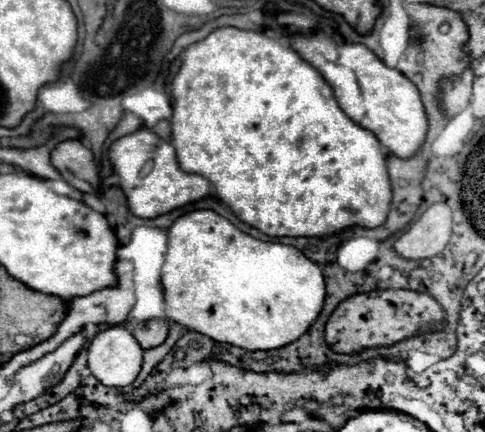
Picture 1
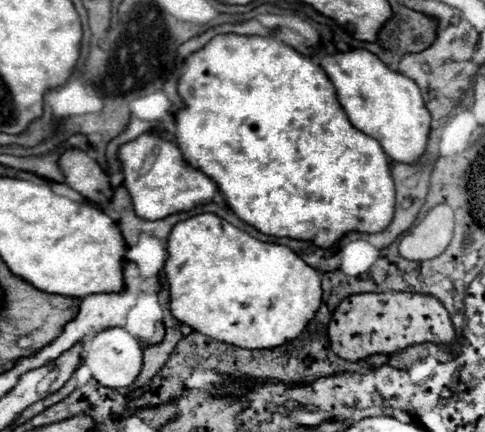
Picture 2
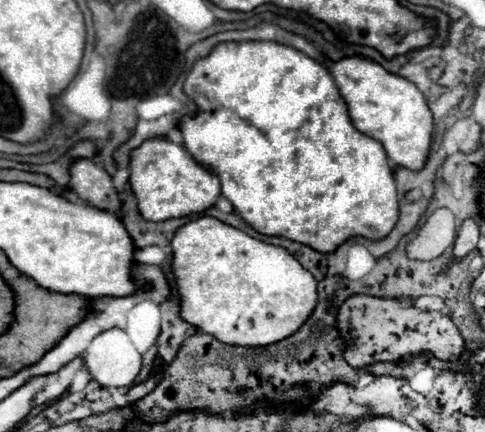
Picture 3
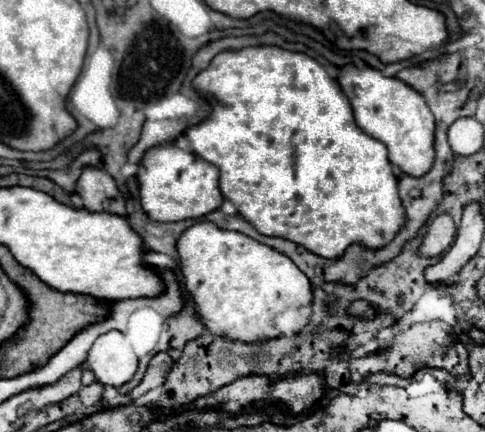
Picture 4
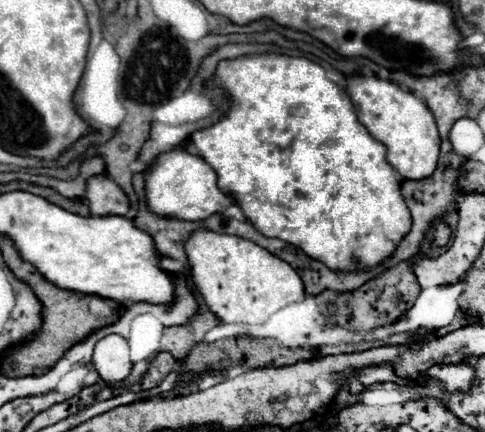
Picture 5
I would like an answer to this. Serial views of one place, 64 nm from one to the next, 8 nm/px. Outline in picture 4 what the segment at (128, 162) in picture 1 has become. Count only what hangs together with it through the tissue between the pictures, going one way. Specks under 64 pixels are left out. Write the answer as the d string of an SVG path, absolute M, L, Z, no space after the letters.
M174 142L152 146L144 152L136 172L140 188L140 204L150 220L176 222L186 218L202 218L220 208L222 194L218 188L218 168L200 160L192 152L180 150Z

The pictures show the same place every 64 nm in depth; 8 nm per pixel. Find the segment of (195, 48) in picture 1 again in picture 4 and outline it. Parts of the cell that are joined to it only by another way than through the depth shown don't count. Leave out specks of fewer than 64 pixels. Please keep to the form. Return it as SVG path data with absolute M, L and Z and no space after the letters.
M248 46L242 50L222 50L220 54L216 54L212 58L212 62L204 70L200 70L194 76L192 88L198 90L200 96L208 98L208 102L212 106L212 114L208 116L208 120L188 126L184 136L188 138L192 152L198 158L214 164L220 170L222 196L230 198L236 204L240 216L244 220L248 220L260 234L292 240L292 242L308 248L310 252L316 252L318 256L340 256L340 252L344 252L344 248L348 248L354 240L362 242L368 248L382 248L400 230L400 224L404 224L404 208L400 208L400 196L398 196L398 178L394 176L386 146L380 140L374 140L372 136L368 136L360 128L356 128L352 108L348 104L348 98L340 90L338 82L334 78L330 78L328 72L310 56L306 56L302 52L290 52L290 50L284 50L278 46Z

